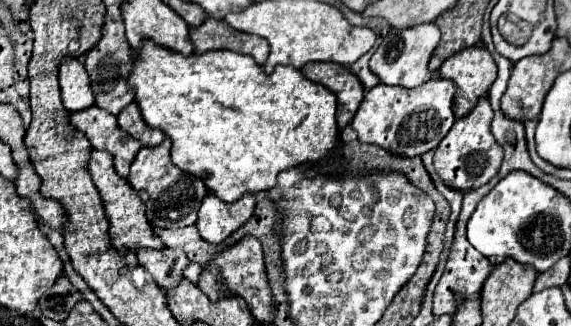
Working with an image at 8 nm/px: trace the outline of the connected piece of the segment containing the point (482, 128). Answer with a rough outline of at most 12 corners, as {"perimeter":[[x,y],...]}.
{"perimeter":[[488,98],[436,148],[446,186],[480,188],[498,172]]}

